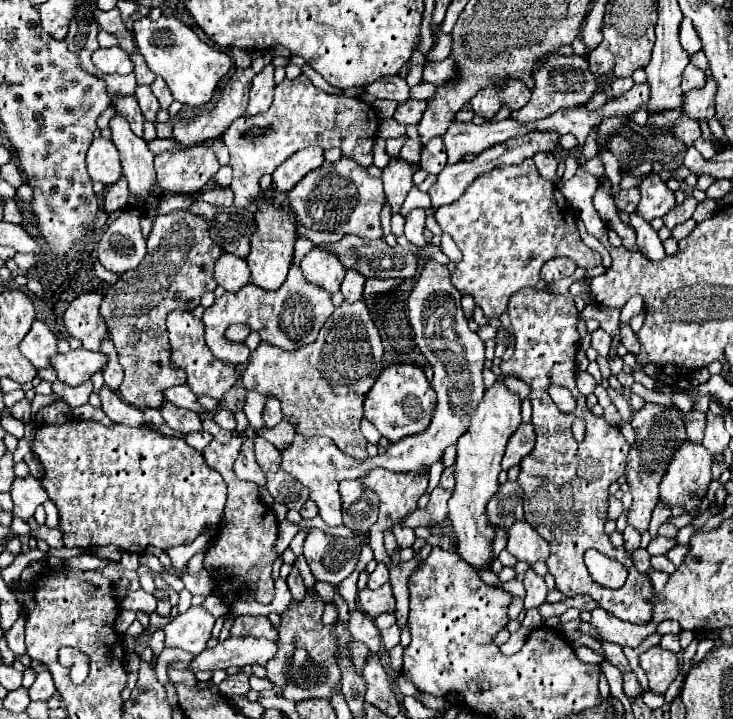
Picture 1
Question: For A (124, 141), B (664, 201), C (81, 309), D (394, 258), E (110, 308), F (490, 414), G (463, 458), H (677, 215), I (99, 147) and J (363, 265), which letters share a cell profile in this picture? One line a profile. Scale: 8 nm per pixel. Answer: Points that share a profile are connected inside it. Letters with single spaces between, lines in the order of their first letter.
A
B
C
D J
E
F G
H
I

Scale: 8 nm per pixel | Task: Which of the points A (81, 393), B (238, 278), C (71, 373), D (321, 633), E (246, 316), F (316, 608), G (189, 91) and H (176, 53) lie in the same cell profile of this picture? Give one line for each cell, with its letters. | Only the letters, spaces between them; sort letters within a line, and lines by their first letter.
A
B
C
D F
E
G H

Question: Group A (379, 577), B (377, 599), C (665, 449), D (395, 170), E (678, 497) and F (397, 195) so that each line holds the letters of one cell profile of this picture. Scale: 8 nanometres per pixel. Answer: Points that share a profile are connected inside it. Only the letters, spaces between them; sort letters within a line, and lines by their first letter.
A
B
C
D F
E

